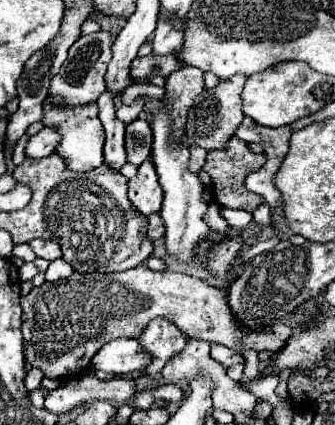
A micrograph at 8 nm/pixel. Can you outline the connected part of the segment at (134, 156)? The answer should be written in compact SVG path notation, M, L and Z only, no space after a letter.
M138 118L130 126L126 126L126 154L128 162L140 166L144 160L150 158L152 150L152 130L148 120Z

